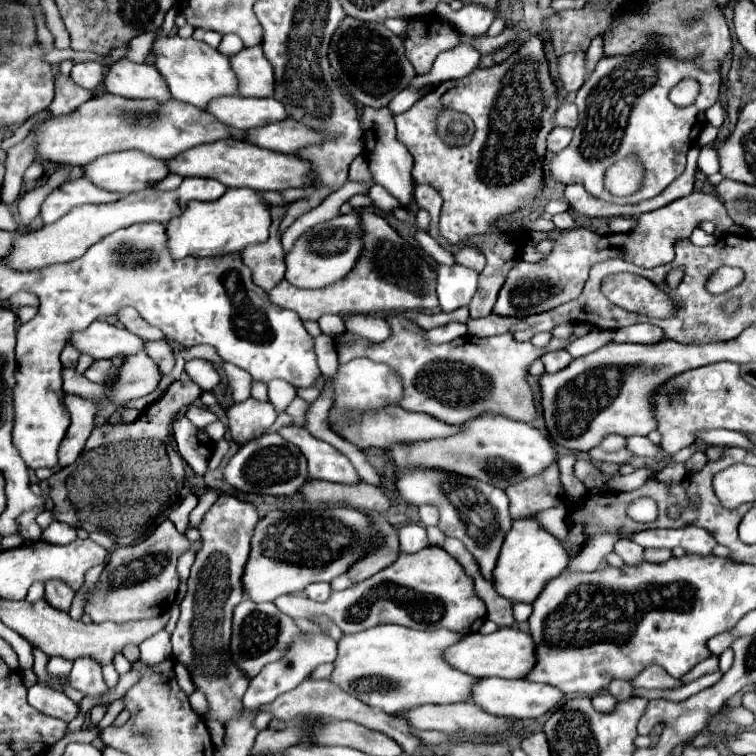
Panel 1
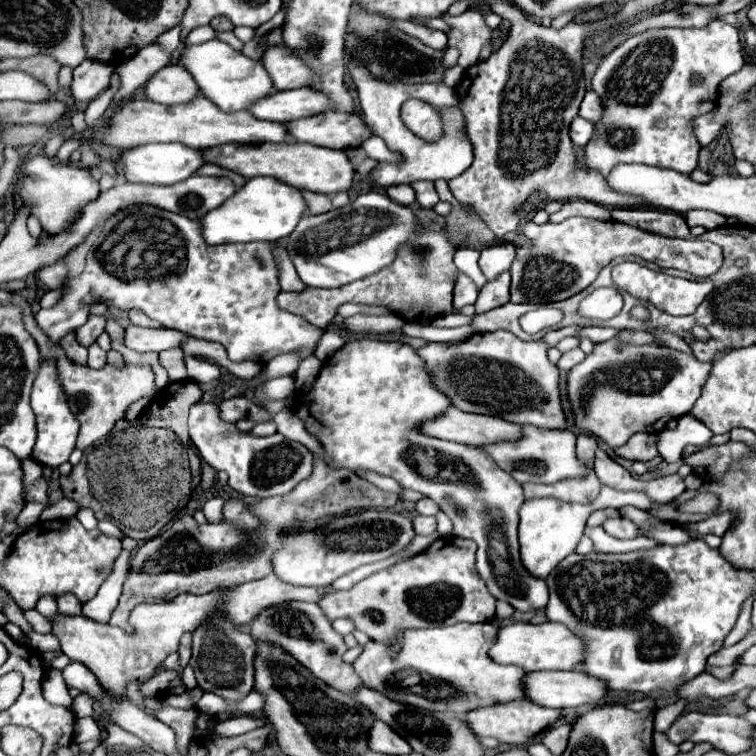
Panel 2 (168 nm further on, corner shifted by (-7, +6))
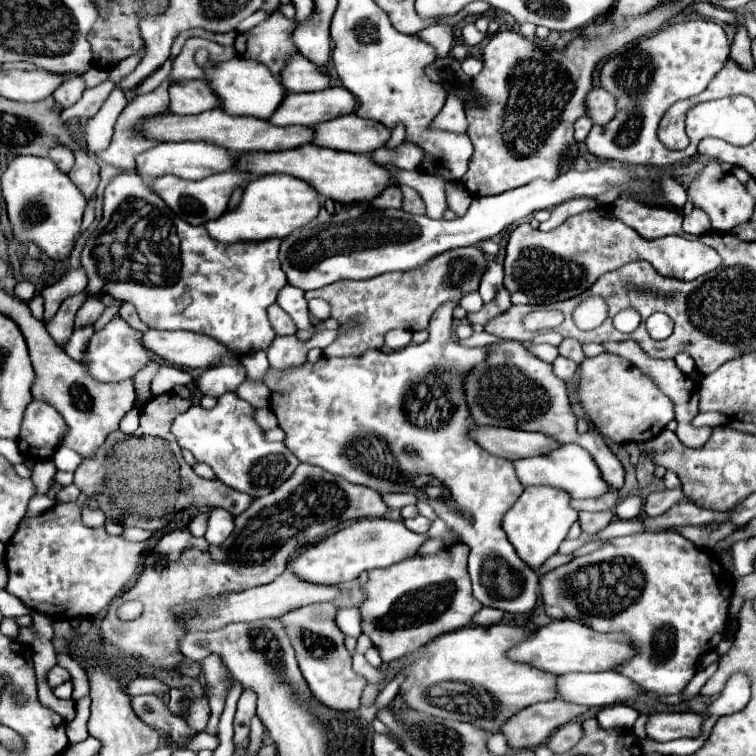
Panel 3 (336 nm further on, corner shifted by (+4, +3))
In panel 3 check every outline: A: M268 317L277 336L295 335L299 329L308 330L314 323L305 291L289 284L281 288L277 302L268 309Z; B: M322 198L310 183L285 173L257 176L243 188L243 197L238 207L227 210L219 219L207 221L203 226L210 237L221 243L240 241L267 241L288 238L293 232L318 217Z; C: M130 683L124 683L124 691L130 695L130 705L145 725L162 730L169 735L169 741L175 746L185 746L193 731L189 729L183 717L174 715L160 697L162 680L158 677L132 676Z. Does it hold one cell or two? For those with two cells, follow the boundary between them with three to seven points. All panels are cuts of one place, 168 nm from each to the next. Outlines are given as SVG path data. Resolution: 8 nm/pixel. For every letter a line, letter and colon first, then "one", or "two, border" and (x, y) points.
A: two, border (277, 302), (289, 316), (298, 329)
B: one
C: two, border (158, 693), (140, 693), (131, 698)

